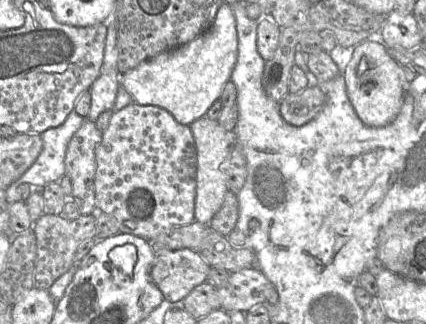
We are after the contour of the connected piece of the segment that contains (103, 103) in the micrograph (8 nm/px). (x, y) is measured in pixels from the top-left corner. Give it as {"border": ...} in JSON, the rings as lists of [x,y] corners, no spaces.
{"border":[[[109,25],[106,32],[104,57],[100,74],[89,88],[91,106],[88,119],[93,122],[96,121],[102,112],[113,110],[115,105],[121,75],[117,68],[116,35],[116,25]]]}

